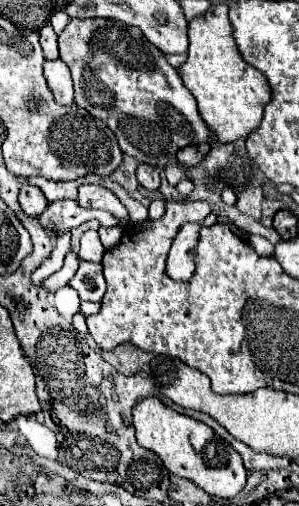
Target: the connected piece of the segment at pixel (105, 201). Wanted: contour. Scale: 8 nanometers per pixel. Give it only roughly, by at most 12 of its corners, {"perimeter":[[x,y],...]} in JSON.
{"perimeter":[[82,184],[78,204],[110,212],[122,224],[130,222],[124,204],[104,186]]}

